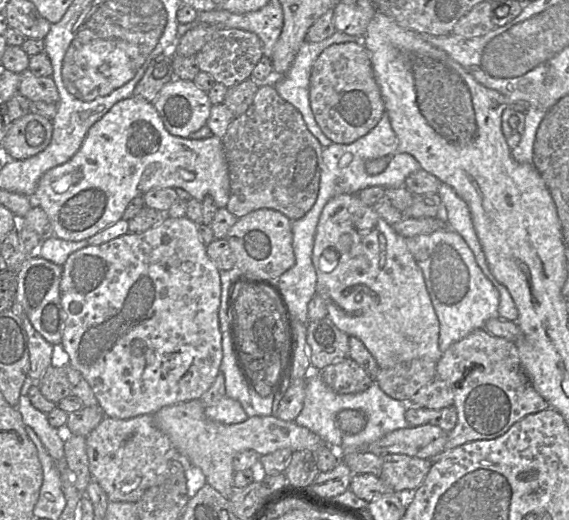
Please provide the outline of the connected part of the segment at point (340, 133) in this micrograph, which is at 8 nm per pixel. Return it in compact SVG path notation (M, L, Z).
M340 43L326 48L312 66L309 97L317 124L337 144L350 144L365 136L386 112L370 55L363 44Z

